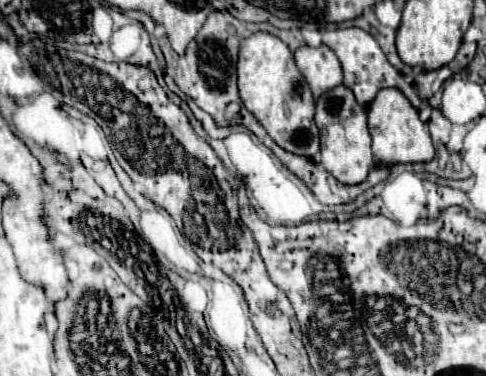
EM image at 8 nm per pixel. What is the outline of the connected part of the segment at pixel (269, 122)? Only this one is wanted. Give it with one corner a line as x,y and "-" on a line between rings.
257,32
241,40
237,60
239,94
245,108
263,124
269,136
285,150
313,158
319,152
319,130
313,122
315,98
297,70
289,46
269,32

